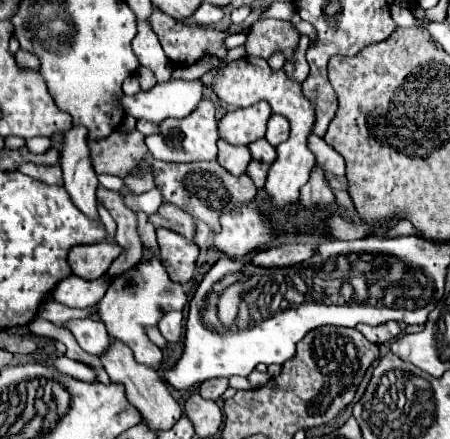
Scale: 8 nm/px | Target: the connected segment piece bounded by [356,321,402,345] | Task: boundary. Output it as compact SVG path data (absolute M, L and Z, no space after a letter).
M388 323L388 325L378 325L378 327L370 327L370 325L358 325L356 327L370 343L376 343L376 345L382 345L382 343L388 343L388 341L394 341L398 335L400 335L400 325L398 323Z

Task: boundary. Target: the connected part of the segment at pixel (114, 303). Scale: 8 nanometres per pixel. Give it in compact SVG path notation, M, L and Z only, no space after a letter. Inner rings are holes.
M154 257L150 263L138 263L134 269L130 269L126 273L132 273L126 279L126 283L124 283L124 275L116 277L110 283L104 299L98 303L98 317L104 321L104 325L112 337L120 339L122 343L126 343L134 351L136 361L158 369L158 365L162 361L162 351L146 337L144 327L156 325L156 321L160 321L160 317L164 313L168 313L168 309L182 311L188 297L186 297L180 283L170 281L170 277L166 275L158 257Z

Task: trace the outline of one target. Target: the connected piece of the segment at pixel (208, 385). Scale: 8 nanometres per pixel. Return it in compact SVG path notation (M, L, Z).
M212 379L212 381L204 381L204 385L200 385L200 395L204 399L218 401L226 389L228 389L228 379Z

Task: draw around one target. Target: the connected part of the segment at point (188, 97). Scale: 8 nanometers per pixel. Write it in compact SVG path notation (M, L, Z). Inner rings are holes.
M166 81L148 93L122 97L122 109L137 120L164 121L168 117L186 117L202 101L204 85L200 81Z

